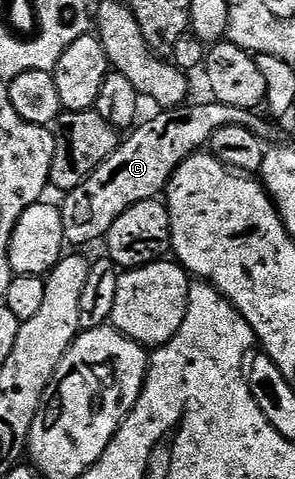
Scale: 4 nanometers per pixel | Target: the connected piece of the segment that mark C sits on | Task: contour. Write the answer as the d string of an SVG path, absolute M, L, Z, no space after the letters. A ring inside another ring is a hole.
M217 101L209 102L198 105L190 103L179 108L169 108L159 112L160 115L156 116L151 123L144 124L145 122L143 122L141 125L135 126L119 142L118 148L96 167L84 182L78 184L65 196L66 204L61 204L60 210L62 224L66 230L67 244L90 243L93 239L101 240L120 213L128 210L133 203L141 203L144 199L155 198L165 188L174 168L189 155L205 148L202 146L208 141L211 142L216 131L228 125L249 126L251 124L249 112L236 107L224 106Z

